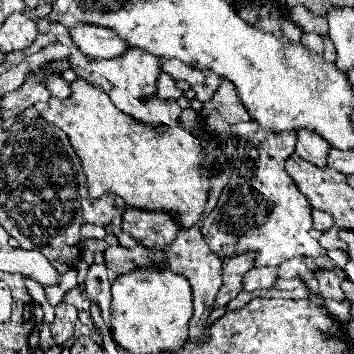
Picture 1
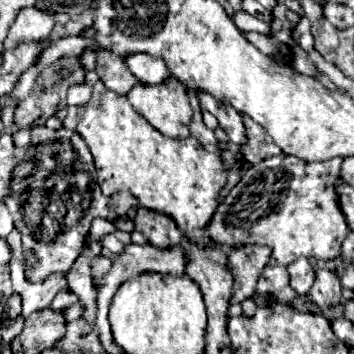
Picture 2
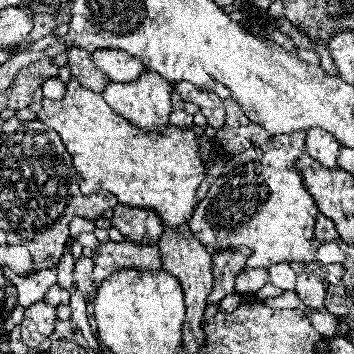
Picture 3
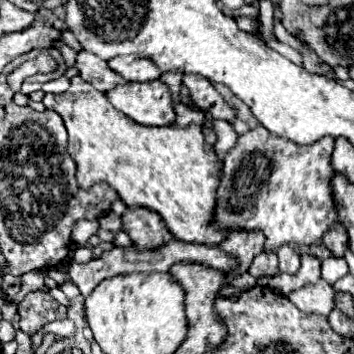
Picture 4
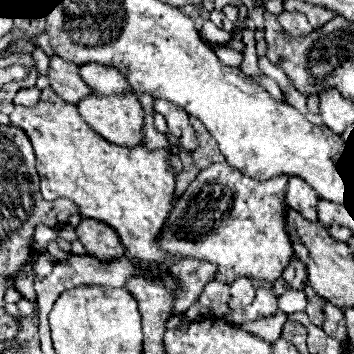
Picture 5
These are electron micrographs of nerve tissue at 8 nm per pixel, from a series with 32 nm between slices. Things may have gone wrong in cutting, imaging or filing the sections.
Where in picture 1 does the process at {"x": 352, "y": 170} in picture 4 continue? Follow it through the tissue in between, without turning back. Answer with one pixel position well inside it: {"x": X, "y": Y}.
{"x": 310, "y": 147}

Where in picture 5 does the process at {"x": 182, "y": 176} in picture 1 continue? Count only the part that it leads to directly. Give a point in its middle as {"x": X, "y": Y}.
{"x": 133, "y": 189}

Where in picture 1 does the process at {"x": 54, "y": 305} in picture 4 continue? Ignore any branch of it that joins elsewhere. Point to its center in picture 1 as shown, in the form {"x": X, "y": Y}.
{"x": 65, "y": 317}

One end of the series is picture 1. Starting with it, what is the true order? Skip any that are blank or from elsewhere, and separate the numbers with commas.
1, 3, 2, 5, 4

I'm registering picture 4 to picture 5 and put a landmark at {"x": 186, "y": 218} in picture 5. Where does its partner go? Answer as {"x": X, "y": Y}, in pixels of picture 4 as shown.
{"x": 229, "y": 194}

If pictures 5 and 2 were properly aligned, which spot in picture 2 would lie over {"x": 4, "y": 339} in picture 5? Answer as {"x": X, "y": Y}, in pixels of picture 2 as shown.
{"x": 55, "y": 342}

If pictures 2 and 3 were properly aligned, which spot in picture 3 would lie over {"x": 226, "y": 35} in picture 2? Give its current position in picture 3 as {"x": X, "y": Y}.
{"x": 204, "y": 11}

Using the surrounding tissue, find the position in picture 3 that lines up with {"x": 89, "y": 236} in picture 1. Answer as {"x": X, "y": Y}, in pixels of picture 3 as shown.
{"x": 77, "y": 229}

